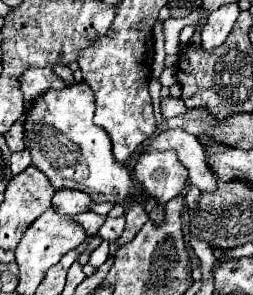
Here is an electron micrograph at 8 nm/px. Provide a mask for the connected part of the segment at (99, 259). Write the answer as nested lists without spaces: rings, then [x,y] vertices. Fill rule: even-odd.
[[[102,241],[102,243],[91,253],[88,263],[99,268],[107,260],[109,252],[109,242]]]

